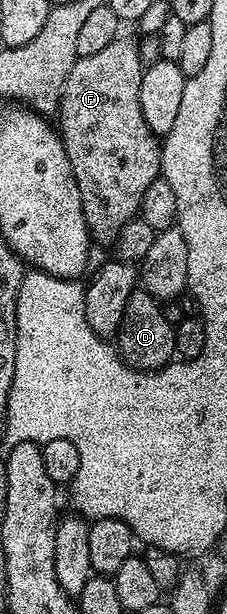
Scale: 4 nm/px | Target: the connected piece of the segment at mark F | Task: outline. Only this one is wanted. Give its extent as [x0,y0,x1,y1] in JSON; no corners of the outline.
[59,36,161,243]

